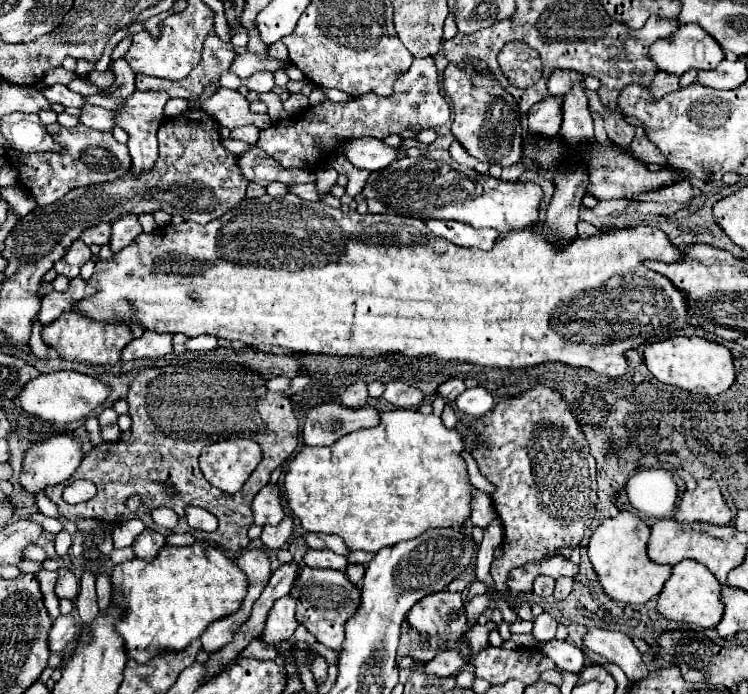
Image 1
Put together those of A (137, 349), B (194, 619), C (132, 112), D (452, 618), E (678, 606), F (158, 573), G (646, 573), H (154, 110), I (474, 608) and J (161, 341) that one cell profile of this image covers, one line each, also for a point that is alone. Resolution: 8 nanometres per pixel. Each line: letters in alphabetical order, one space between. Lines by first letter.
A J
B F
C H
D
E
G
I

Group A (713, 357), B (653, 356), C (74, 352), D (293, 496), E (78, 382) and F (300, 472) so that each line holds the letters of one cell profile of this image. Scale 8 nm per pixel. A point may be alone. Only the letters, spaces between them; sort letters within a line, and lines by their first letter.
A B
C
D F
E

